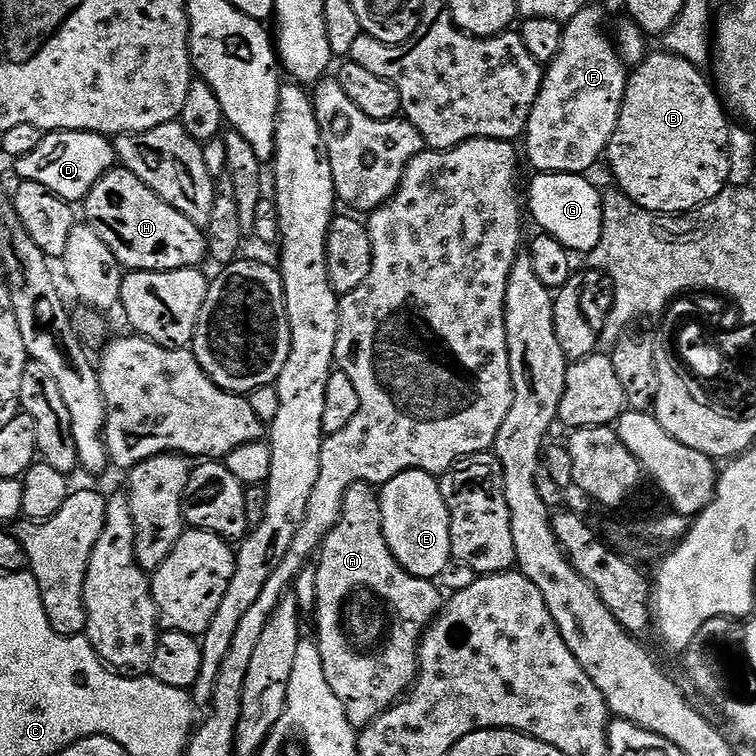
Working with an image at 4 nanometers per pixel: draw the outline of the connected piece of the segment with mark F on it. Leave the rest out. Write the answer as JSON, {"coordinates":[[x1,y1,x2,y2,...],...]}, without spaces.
{"coordinates":[[599,6,583,8,574,18,564,24,560,53,547,65,544,81,538,98,530,110,528,126,522,137,522,152,528,155,528,164,533,173,553,172,554,174,591,173,596,163,608,151,608,143,618,126,618,114,628,85,629,69,620,58,613,37,604,29,604,12]]}

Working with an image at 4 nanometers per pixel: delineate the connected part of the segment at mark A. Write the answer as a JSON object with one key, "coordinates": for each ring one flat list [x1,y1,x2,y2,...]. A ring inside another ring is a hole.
{"coordinates":[[355,484,346,490,346,498,342,502,342,514,334,530,330,530,330,534,321,544,315,566,317,602,314,609,314,616,316,616,314,639,322,658,322,671,326,674,326,682,330,685,330,690,334,690,338,702,342,702,342,710,346,710,346,718,350,718,350,726,363,730,383,712,393,708,416,683,420,640,428,625,439,616,446,600,443,595,440,597,439,590,435,588,437,585,433,581,410,574,401,566,398,558,394,558,382,526,380,498,377,489,371,484],[357,590,373,592,387,605,390,612,392,607,392,612,396,615,393,620,391,617,390,627,387,629,382,646,375,650,358,650,357,645,352,643,347,631,342,627,346,620,344,613,346,605]]}

